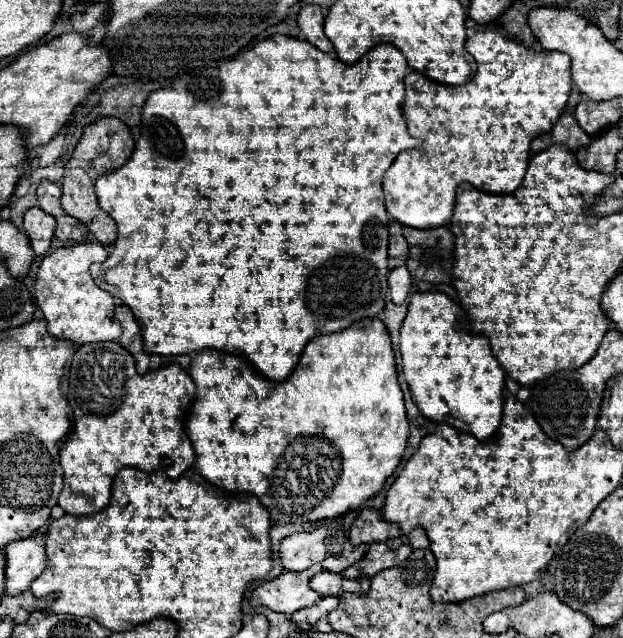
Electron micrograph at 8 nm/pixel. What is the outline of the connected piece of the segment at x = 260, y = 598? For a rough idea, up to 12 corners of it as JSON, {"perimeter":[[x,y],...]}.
{"perimeter":[[283,572],[255,588],[253,606],[293,614],[321,600],[311,590],[311,576],[303,572]]}

